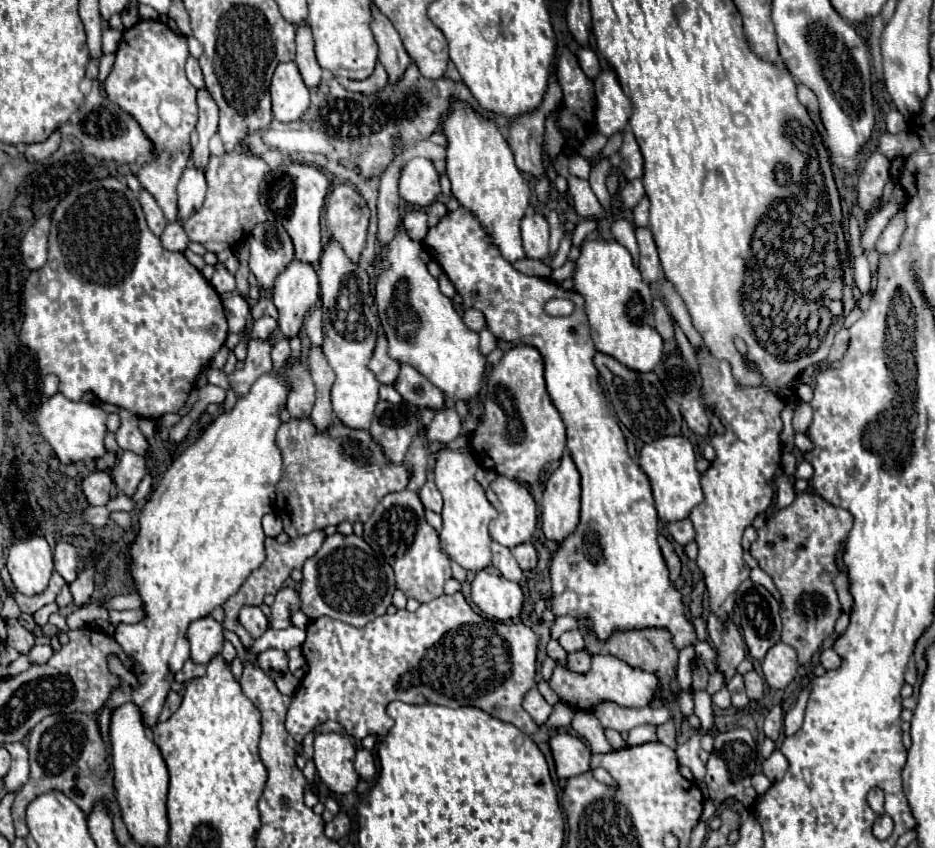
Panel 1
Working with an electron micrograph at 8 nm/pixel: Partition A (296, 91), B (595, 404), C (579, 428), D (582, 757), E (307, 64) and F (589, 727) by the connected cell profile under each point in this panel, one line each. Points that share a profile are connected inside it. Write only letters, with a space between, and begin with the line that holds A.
A
B C
D
E
F

